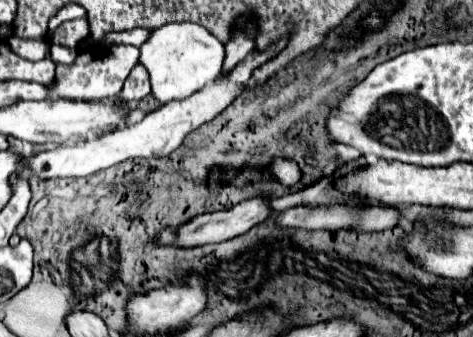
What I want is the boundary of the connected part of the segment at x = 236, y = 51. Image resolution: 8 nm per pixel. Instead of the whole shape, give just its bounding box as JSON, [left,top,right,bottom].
[222,22,254,74]

